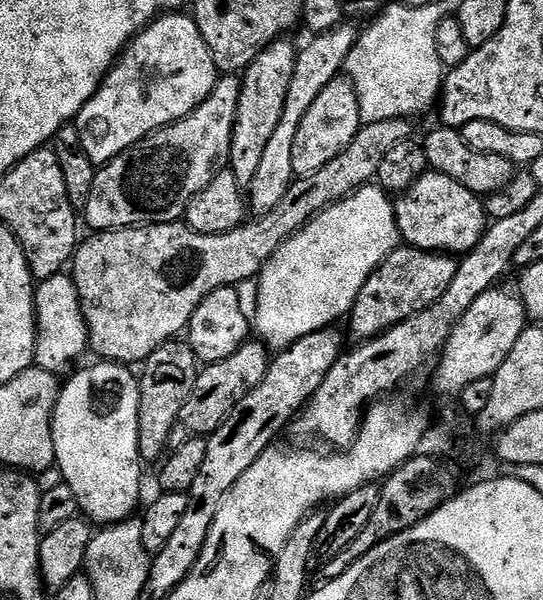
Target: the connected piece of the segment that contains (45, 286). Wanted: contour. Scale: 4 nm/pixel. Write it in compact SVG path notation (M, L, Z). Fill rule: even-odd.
M62 272L44 279L35 290L35 308L37 309L37 339L33 366L43 372L60 375L67 366L72 367L76 358L81 358L90 349L89 329L83 316L79 292L72 277Z

